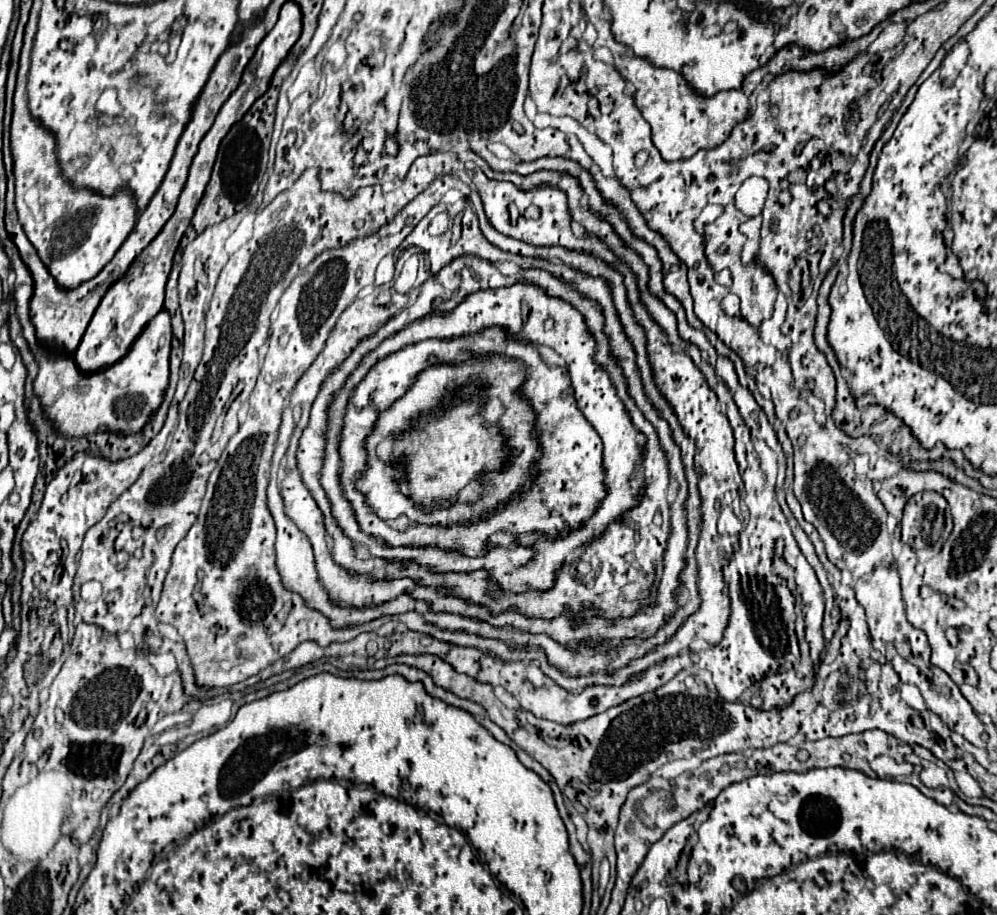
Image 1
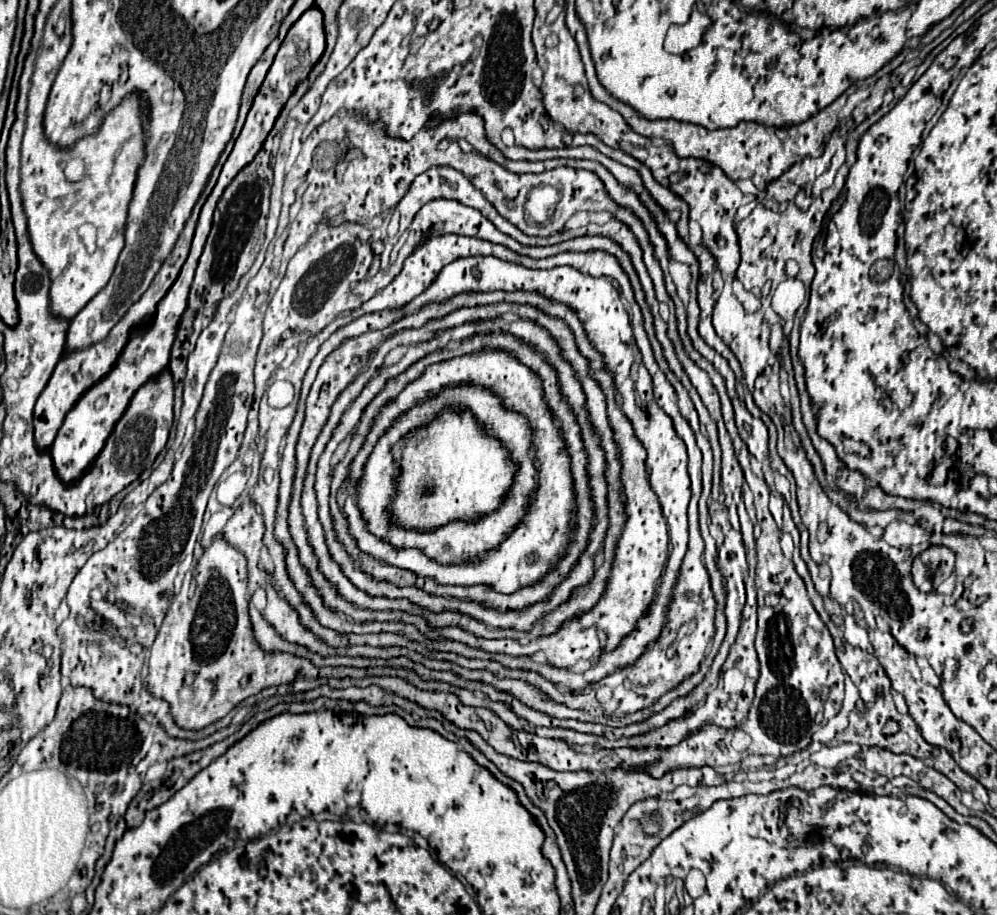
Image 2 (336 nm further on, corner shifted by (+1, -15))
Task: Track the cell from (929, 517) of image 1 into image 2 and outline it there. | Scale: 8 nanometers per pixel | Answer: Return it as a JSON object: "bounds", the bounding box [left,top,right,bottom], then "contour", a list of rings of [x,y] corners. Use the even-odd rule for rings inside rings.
{"bounds":[912,546,954,592],"contour":[[[930,546],[918,554],[912,562],[912,578],[918,590],[932,592],[936,590],[954,570],[954,552],[946,546]]]}

